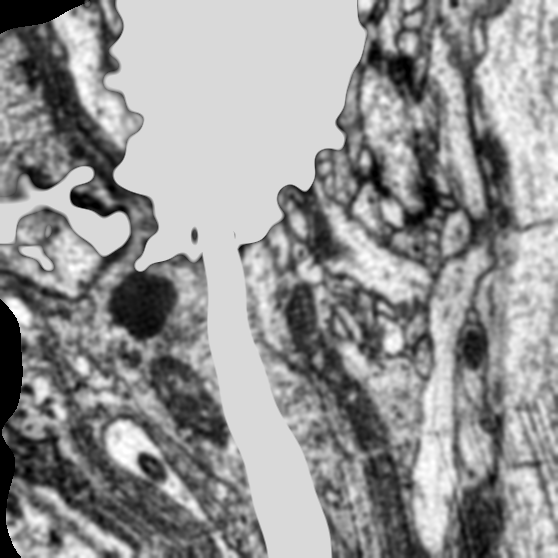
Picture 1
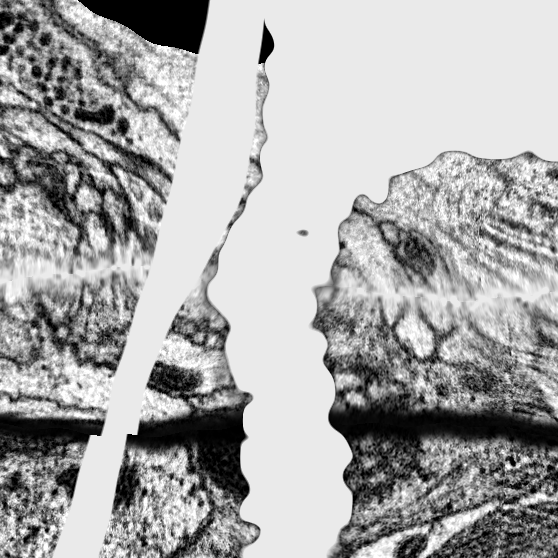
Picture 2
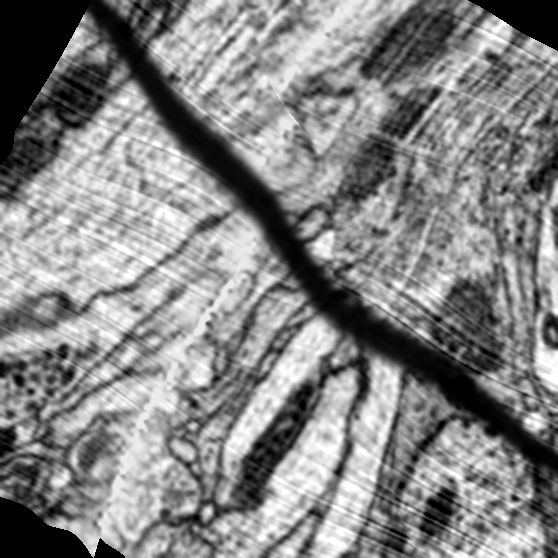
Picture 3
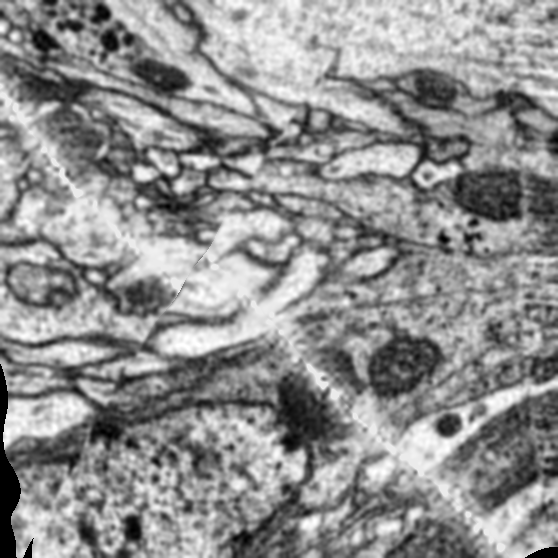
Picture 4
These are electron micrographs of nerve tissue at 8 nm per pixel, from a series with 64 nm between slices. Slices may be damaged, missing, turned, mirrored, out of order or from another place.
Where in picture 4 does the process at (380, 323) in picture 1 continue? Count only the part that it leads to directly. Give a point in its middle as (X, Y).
(429, 174)

